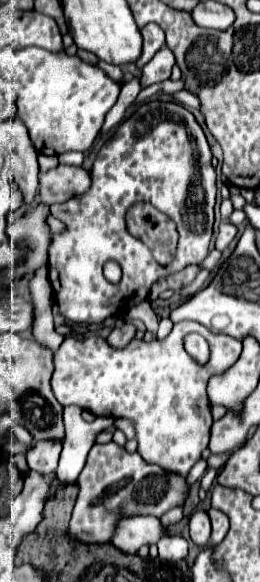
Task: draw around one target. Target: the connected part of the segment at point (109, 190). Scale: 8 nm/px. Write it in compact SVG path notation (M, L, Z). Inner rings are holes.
M149 100L115 130L95 158L91 188L79 198L51 206L51 214L67 226L67 232L53 234L49 246L49 280L61 316L77 324L101 324L113 316L123 318L129 308L149 298L151 286L159 278L181 272L189 264L199 266L207 258L217 194L211 158L211 148L195 116L177 102ZM179 118L187 118L187 124ZM137 202L153 204L177 224L179 246L173 264L159 266L151 250L129 234L125 214ZM107 260L119 262L123 270L119 284L105 280L103 264Z

